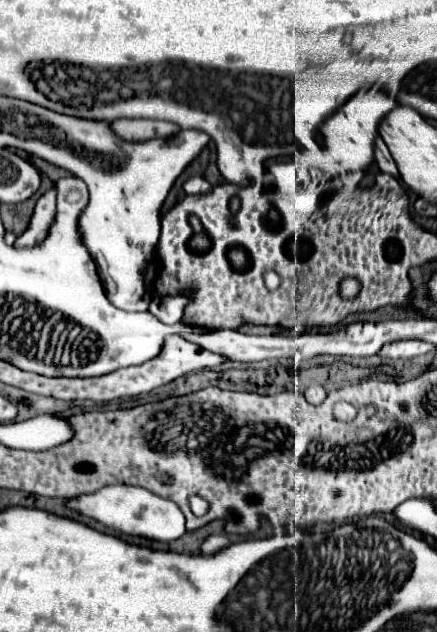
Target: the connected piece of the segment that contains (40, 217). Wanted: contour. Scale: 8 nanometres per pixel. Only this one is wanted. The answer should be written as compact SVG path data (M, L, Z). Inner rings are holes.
M55 186L49 188L45 194L41 194L41 198L37 200L37 208L35 214L31 218L29 228L19 236L21 242L25 242L25 246L31 246L35 242L41 242L47 236L47 230L53 222L55 216Z

